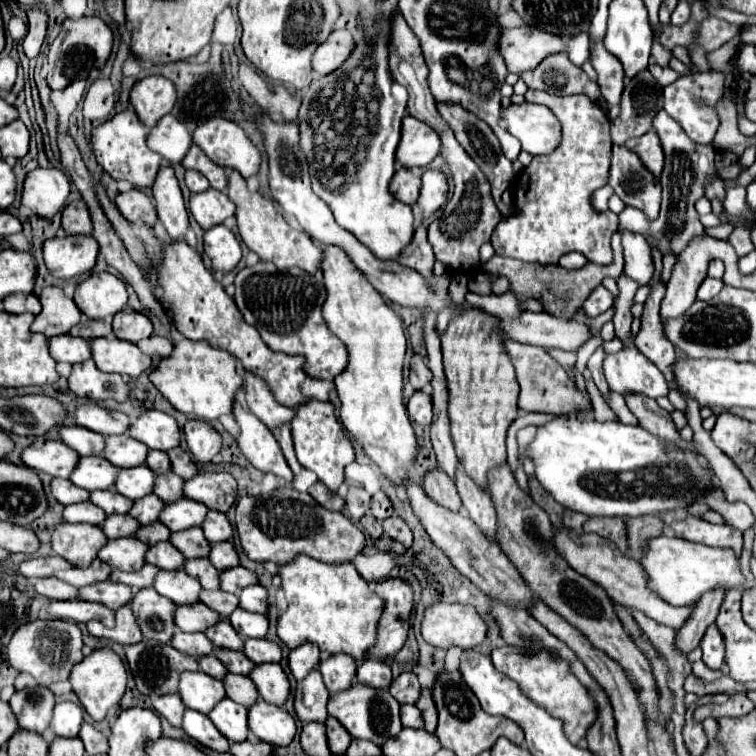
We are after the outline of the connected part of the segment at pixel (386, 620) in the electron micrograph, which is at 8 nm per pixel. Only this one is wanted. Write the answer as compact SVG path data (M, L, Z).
M389 577L387 581L379 581L375 585L375 593L385 601L385 611L379 621L377 631L377 645L369 651L369 655L395 655L407 641L409 631L409 615L413 611L413 589L411 585L401 577Z

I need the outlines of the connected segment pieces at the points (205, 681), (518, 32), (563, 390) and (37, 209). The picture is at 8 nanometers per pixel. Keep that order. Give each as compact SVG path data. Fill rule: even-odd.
M187 671L181 675L179 695L189 709L207 715L221 699L225 699L225 689L223 681L217 681L203 671Z
M533 25L501 29L497 41L499 53L505 59L509 73L523 73L539 65L549 53L567 53L565 43L547 31L541 31Z
M509 341L507 351L511 355L513 367L517 371L517 381L521 387L519 399L517 399L517 405L521 411L525 411L525 413L539 411L539 413L559 415L559 413L575 413L577 409L591 407L591 403L579 393L575 383L567 377L565 369L543 347Z
M37 167L27 173L21 203L39 217L53 217L65 205L69 195L69 179L55 167Z

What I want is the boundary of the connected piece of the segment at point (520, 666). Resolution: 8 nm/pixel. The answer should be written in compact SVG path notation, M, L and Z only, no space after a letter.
M541 651L541 653L507 653L505 657L495 657L491 653L493 665L497 671L505 673L507 677L511 677L521 693L525 697L529 697L533 703L537 703L539 707L543 707L549 715L561 719L565 723L565 737L575 745L581 737L585 737L589 725L595 721L595 701L589 697L587 689L579 683L579 679L569 671L569 665L561 659L551 657L549 651Z

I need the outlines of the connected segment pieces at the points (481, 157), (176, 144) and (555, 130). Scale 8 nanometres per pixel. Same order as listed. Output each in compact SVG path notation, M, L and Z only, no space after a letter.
M439 103L437 107L439 107L441 117L445 117L445 121L447 121L447 123L451 125L451 129L455 131L455 137L457 137L457 141L461 143L461 147L471 155L471 159L473 159L473 161L481 167L481 171L487 175L487 179L489 179L489 183L491 183L491 187L493 187L495 199L501 197L501 193L509 187L509 181L513 179L515 171L513 171L511 161L503 155L501 145L499 145L497 137L495 137L495 133L489 129L489 125L485 125L485 121L481 121L479 117L475 117L473 113L465 111L465 109L459 107L459 105Z
M165 115L161 117L161 121L157 121L155 127L149 129L147 145L149 149L171 161L171 165L175 165L191 147L191 133L179 119L175 119L173 115Z
M523 101L507 109L507 131L521 141L523 151L547 155L561 143L561 123L551 109L539 103Z

